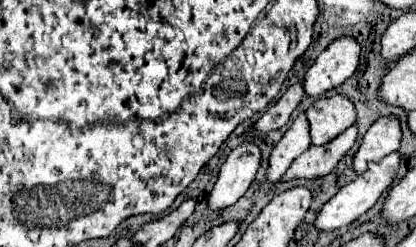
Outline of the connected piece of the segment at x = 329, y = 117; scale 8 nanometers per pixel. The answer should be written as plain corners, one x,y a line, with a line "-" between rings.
330,95
314,101
306,109
312,145
326,145
356,123
354,103
346,95

